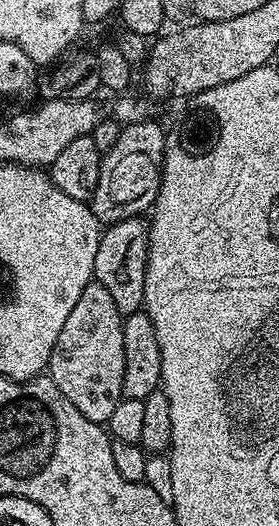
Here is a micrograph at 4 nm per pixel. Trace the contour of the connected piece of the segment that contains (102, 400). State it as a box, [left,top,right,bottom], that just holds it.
[46,281,124,425]

